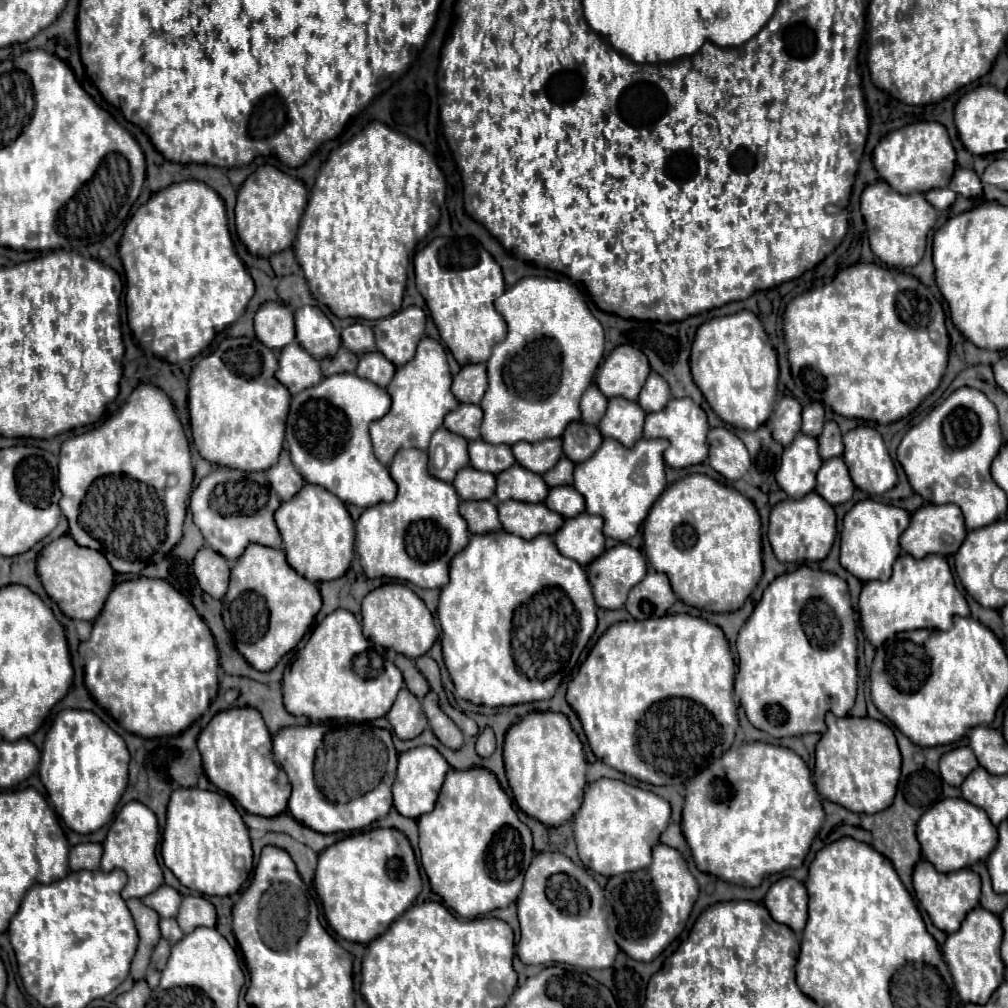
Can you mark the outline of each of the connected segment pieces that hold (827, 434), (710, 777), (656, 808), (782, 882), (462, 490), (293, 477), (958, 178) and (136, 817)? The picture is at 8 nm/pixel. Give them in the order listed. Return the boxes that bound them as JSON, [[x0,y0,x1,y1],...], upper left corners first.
[[818,422,844,460],[682,742,824,888],[574,778,670,878],[764,878,808,934],[452,466,496,500],[266,448,304,500],[950,168,982,200],[102,802,164,900]]

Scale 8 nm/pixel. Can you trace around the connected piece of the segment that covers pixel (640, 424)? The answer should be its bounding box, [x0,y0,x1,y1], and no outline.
[598,398,644,446]

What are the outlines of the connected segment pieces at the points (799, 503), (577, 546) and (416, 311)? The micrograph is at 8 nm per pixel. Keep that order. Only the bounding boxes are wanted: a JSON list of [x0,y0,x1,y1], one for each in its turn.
[[768,492,836,564],[554,514,604,566],[374,306,426,366]]

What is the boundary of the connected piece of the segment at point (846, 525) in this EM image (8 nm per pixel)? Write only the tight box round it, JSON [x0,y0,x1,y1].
[840,500,910,582]

